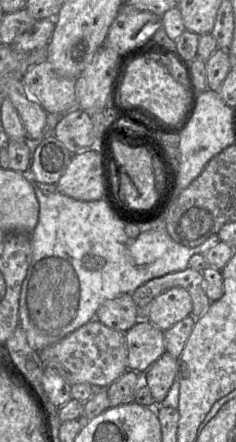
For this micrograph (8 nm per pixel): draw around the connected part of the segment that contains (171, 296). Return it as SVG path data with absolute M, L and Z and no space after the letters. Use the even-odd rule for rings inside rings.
M173 287L155 297L143 314L144 319L162 331L186 317L192 316L193 303L190 294L183 287Z

